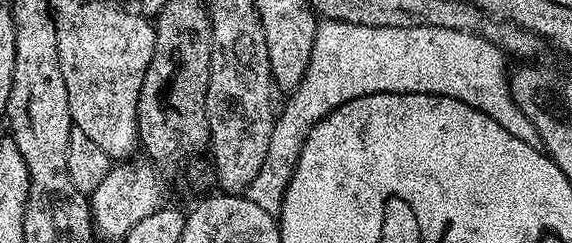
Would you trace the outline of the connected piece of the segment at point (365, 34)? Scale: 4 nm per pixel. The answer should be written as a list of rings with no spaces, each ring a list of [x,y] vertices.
[[[322,19],[316,29],[316,39],[312,41],[312,61],[308,61],[308,69],[302,78],[302,84],[298,86],[297,91],[293,92],[287,98],[290,100],[287,101],[286,108],[283,111],[281,108],[280,114],[275,118],[272,138],[268,141],[268,157],[264,157],[264,166],[261,167],[260,173],[256,173],[256,177],[252,177],[252,185],[246,187],[244,192],[246,198],[253,201],[255,205],[260,205],[260,209],[264,209],[264,213],[277,216],[278,212],[282,209],[284,193],[290,184],[294,167],[298,164],[298,155],[302,152],[302,146],[310,130],[318,122],[334,112],[340,105],[344,105],[356,97],[364,97],[372,93],[424,93],[425,95],[452,97],[456,101],[464,101],[468,105],[480,109],[480,113],[492,117],[492,121],[496,121],[496,125],[501,125],[504,129],[508,129],[508,133],[512,133],[512,137],[520,137],[520,141],[524,141],[533,147],[541,148],[542,142],[540,141],[540,133],[536,133],[536,125],[532,125],[532,121],[528,121],[528,117],[524,117],[520,105],[516,105],[516,101],[512,97],[512,93],[510,92],[510,75],[508,74],[508,67],[506,71],[506,62],[508,62],[508,56],[505,51],[500,50],[495,43],[488,41],[482,34],[477,35],[471,31],[436,29],[435,27],[373,27],[372,25],[352,25],[351,23],[336,21],[335,19]]]

